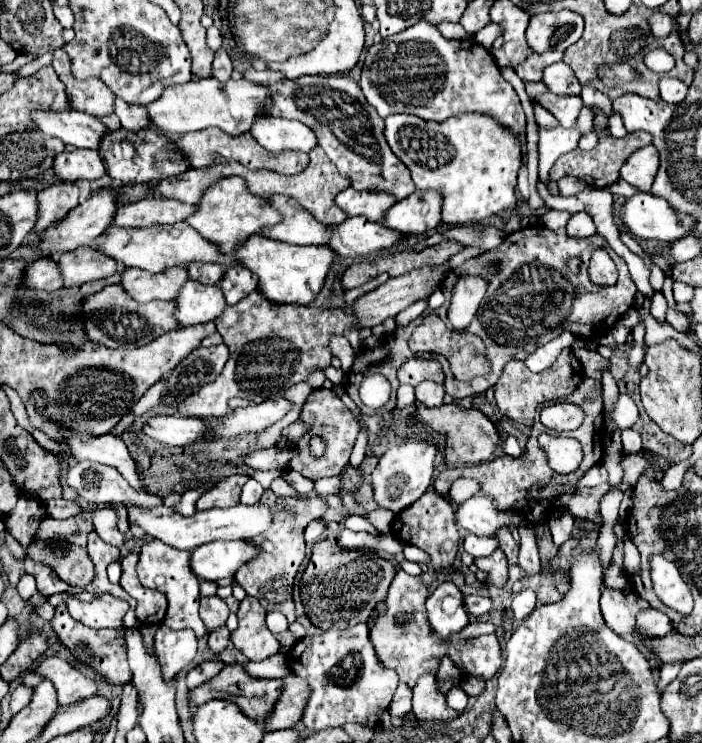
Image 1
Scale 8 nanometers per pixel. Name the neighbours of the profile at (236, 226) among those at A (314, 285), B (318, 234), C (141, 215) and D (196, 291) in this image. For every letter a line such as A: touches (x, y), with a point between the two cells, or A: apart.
A: touches (245, 241)
B: touches (279, 212)
C: touches (190, 214)
D: apart

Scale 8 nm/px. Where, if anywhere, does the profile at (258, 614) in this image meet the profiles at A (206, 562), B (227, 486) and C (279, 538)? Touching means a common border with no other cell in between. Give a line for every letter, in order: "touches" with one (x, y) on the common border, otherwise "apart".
A: apart
B: apart
C: touches (258, 601)

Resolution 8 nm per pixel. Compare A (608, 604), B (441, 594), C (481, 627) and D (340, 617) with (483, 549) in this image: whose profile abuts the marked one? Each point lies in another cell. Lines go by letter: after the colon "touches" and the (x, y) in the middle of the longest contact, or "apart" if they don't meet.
A: apart
B: apart
C: apart
D: apart

